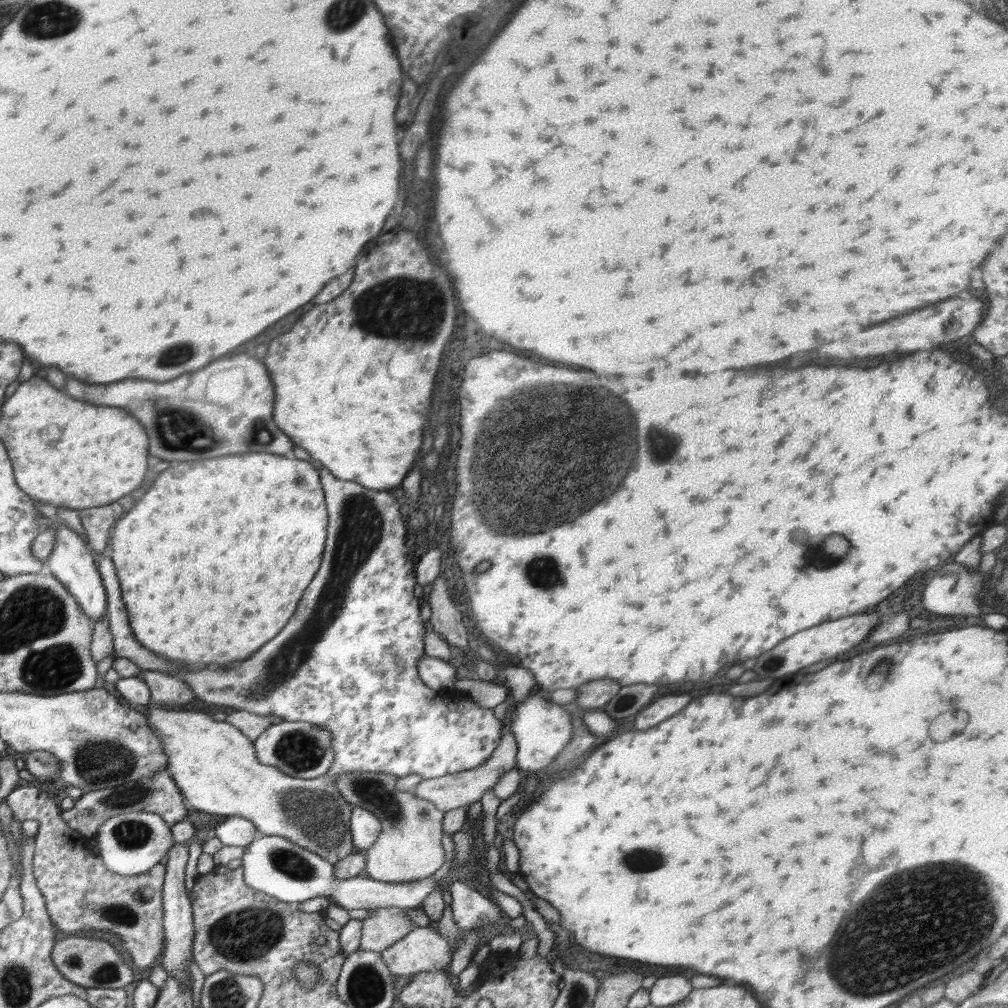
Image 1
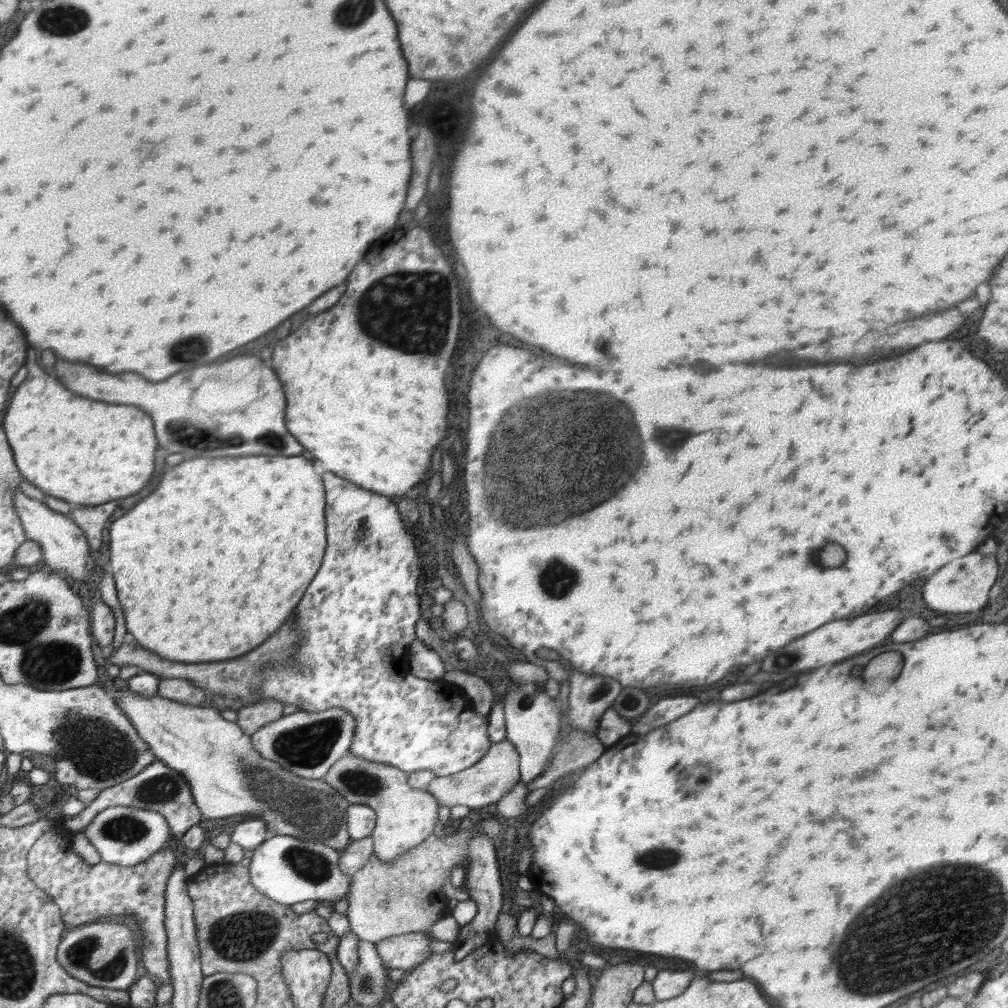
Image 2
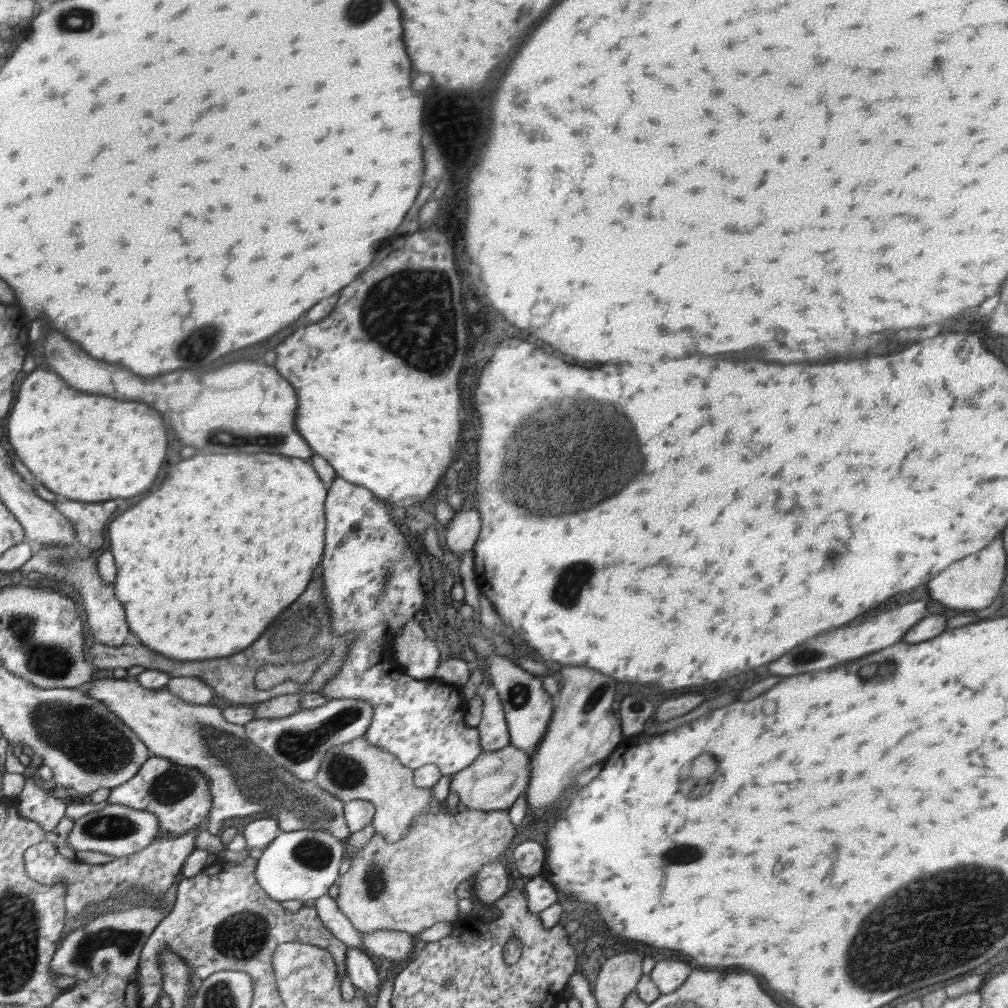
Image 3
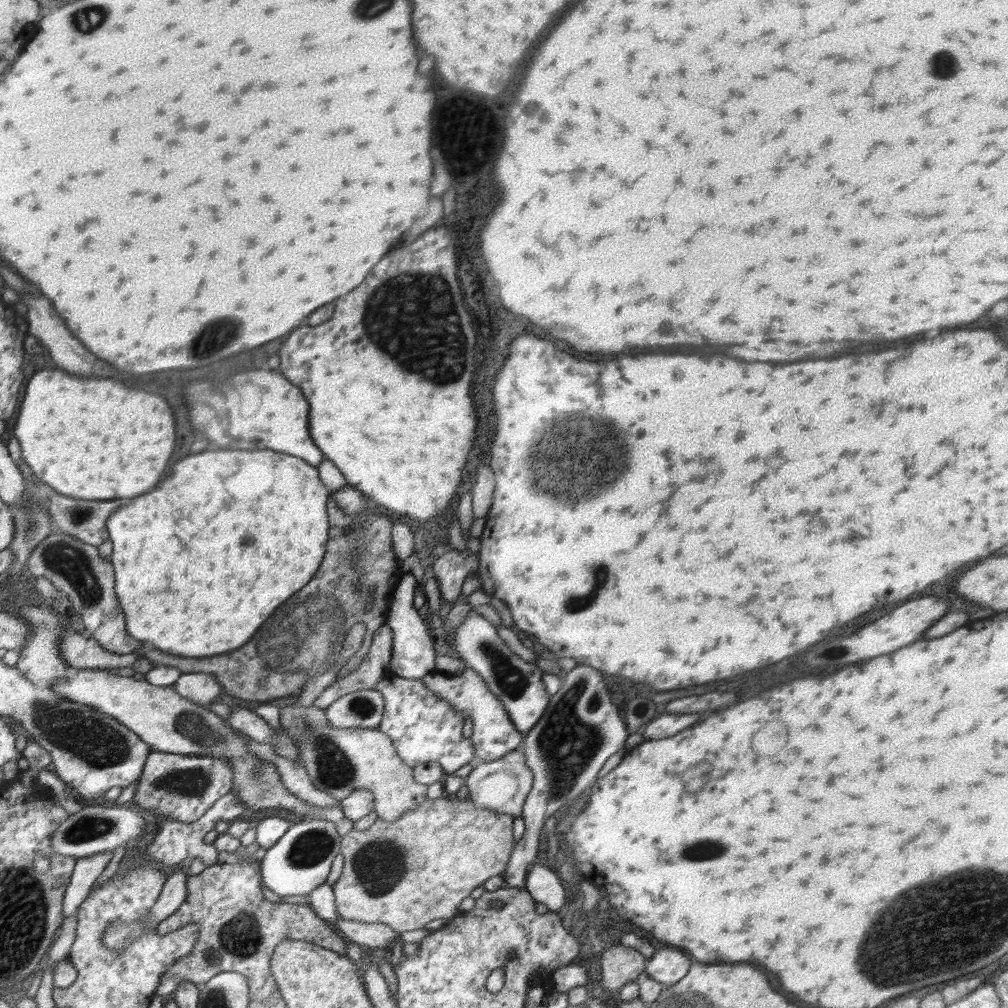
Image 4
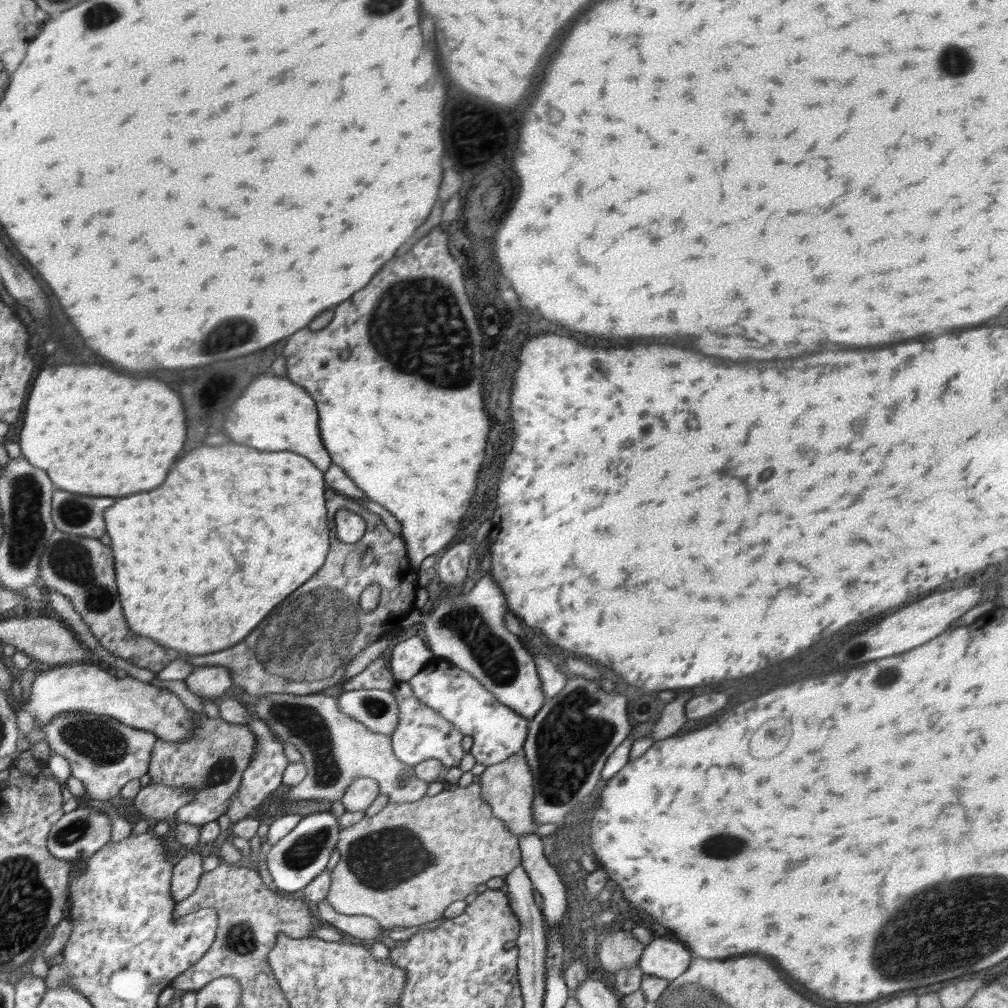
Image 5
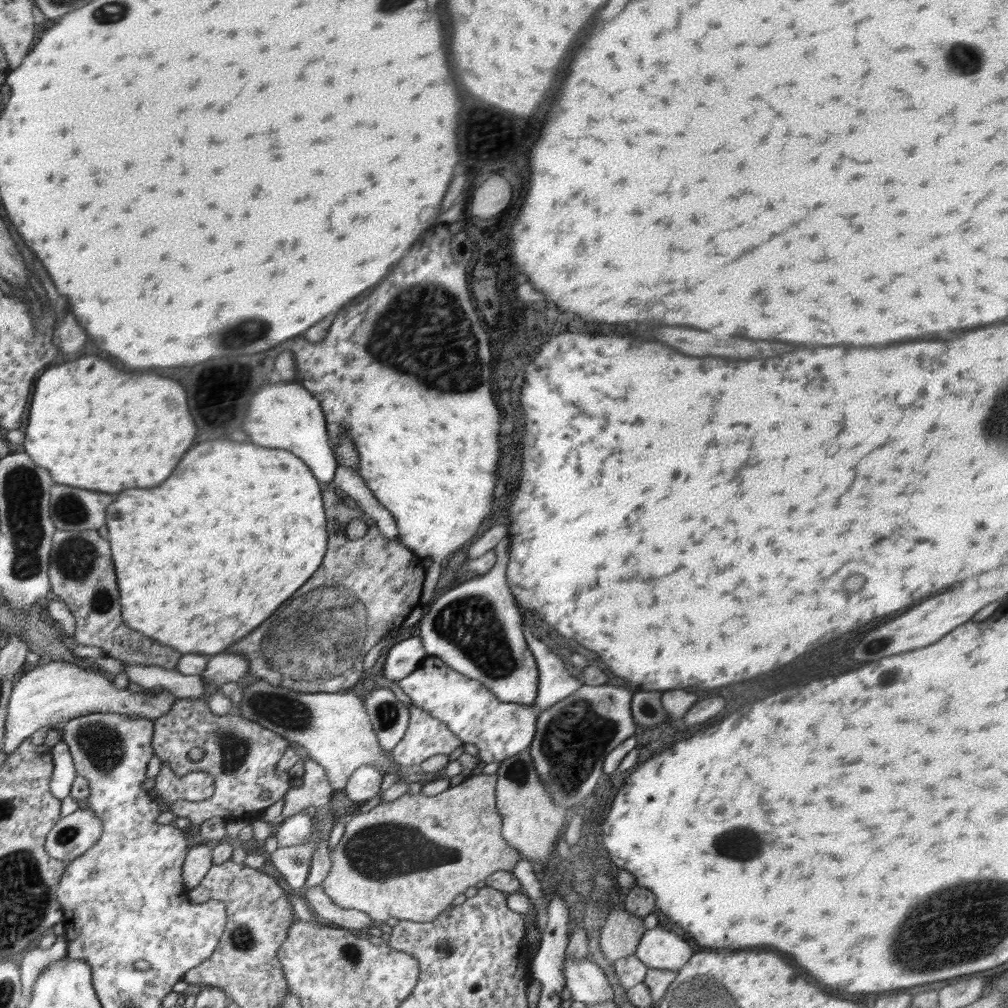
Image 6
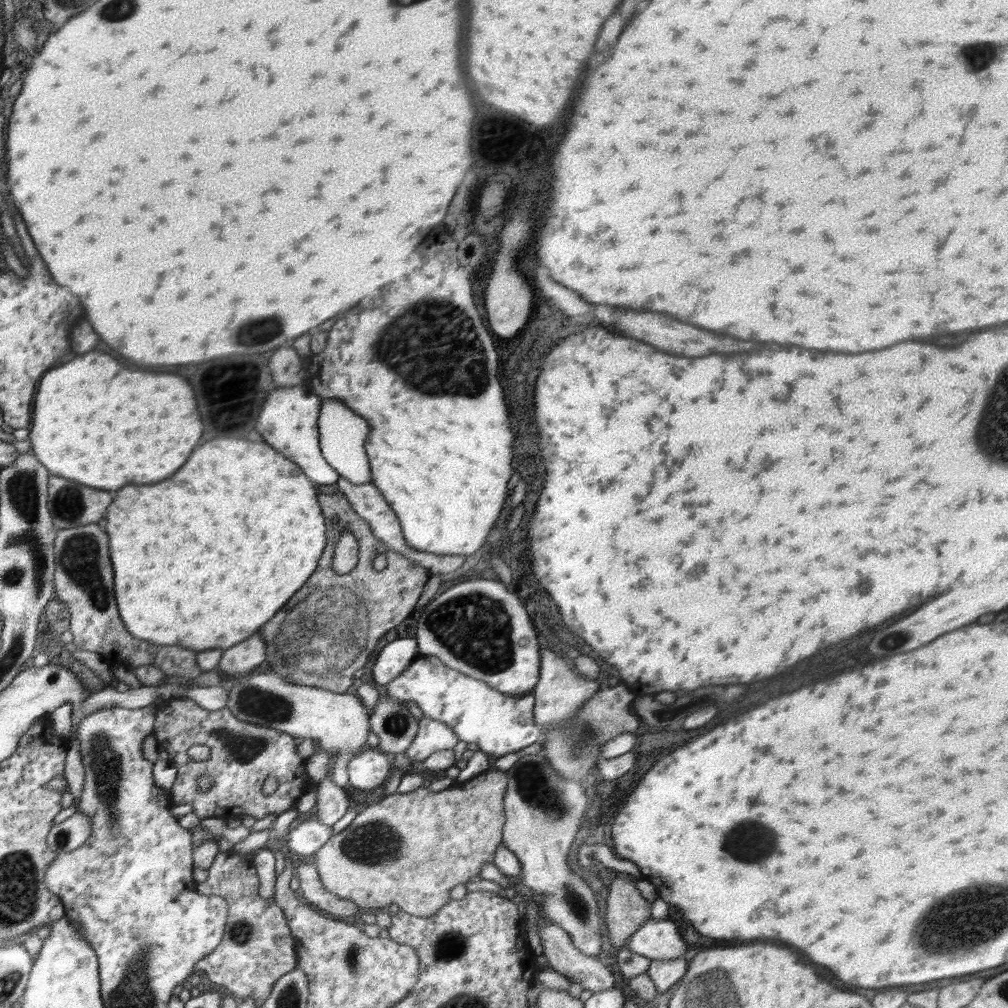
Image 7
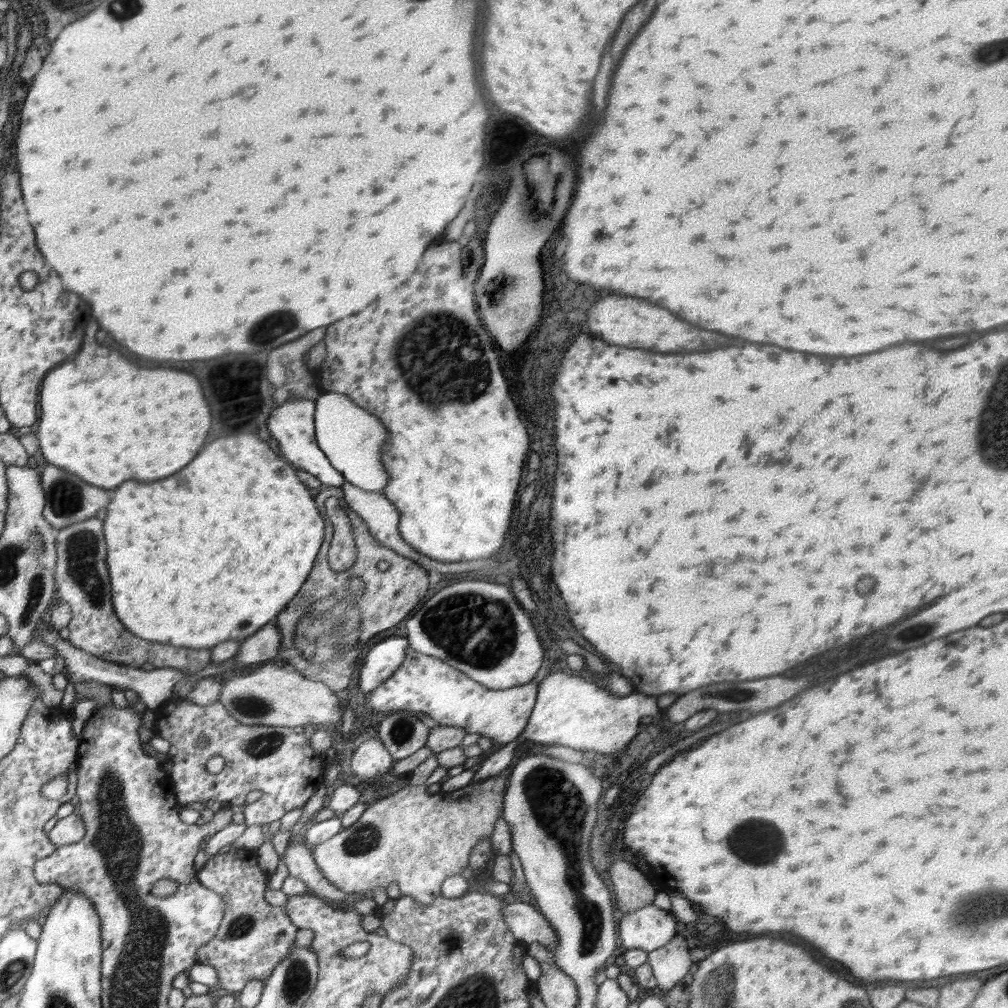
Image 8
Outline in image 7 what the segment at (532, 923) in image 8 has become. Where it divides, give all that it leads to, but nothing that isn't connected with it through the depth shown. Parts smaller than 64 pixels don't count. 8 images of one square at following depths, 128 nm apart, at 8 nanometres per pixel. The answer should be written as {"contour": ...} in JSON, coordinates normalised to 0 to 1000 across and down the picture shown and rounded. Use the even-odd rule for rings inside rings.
{"contour":[[[538,912],[532,917],[532,925],[536,929],[536,937],[540,948],[542,948],[546,960],[560,967],[566,974],[573,974],[578,982],[586,982],[587,986],[603,982],[610,978],[609,966],[605,960],[599,958],[592,949],[579,948],[565,933],[565,928],[558,920],[547,916],[543,912]]]}

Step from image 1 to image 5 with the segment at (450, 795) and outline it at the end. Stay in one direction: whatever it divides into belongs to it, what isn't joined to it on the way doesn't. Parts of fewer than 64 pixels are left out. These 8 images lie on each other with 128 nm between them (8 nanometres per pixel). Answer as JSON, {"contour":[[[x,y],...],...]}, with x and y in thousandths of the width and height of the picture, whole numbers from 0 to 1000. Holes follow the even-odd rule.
{"contour":[[[519,743],[508,748],[500,756],[482,761],[480,767],[474,770],[472,774],[476,776],[479,794],[484,796],[488,809],[496,812],[510,830],[516,833],[523,828],[532,828],[534,818],[528,811],[529,797],[531,796],[529,769]]]}

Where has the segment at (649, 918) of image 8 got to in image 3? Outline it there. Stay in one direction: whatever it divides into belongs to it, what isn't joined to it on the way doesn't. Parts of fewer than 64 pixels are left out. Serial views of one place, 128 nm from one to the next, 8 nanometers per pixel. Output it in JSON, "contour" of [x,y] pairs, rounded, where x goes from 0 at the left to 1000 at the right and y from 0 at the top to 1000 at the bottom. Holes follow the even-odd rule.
{"contour":[[[657,952],[650,956],[644,969],[653,979],[655,986],[663,986],[673,981],[687,963],[683,956],[675,952]]]}

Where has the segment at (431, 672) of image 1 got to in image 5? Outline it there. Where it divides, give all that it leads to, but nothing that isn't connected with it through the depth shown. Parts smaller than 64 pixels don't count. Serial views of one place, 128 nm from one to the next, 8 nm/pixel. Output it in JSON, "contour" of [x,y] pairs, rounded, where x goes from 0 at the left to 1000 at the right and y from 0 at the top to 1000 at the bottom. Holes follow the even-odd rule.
{"contour":[[[408,631],[390,643],[386,665],[394,677],[404,676],[425,659],[429,650],[429,645],[417,631]]]}

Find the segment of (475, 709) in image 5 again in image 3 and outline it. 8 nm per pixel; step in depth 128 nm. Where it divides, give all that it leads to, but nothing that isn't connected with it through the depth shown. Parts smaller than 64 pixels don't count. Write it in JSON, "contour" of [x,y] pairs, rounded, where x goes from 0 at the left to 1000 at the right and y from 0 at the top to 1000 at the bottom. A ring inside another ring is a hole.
{"contour":[[[486,681],[478,691],[480,702],[477,715],[473,718],[478,747],[502,742],[506,739],[506,727],[494,687]]]}

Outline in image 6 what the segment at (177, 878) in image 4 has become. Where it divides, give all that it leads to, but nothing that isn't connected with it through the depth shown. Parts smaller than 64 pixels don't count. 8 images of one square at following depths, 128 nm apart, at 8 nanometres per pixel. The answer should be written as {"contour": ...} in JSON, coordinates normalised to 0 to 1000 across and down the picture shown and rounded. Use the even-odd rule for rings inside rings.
{"contour":[[[213,835],[201,836],[188,843],[188,847],[183,851],[181,857],[181,876],[188,883],[202,871],[203,867],[210,861],[209,847],[214,840]]]}

